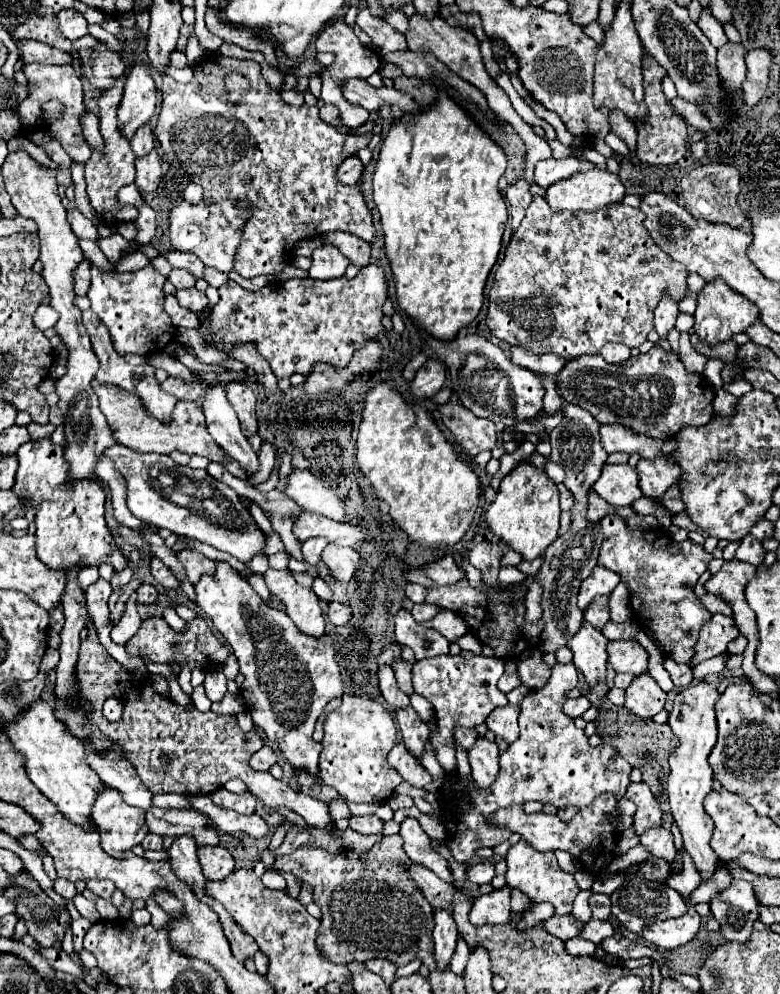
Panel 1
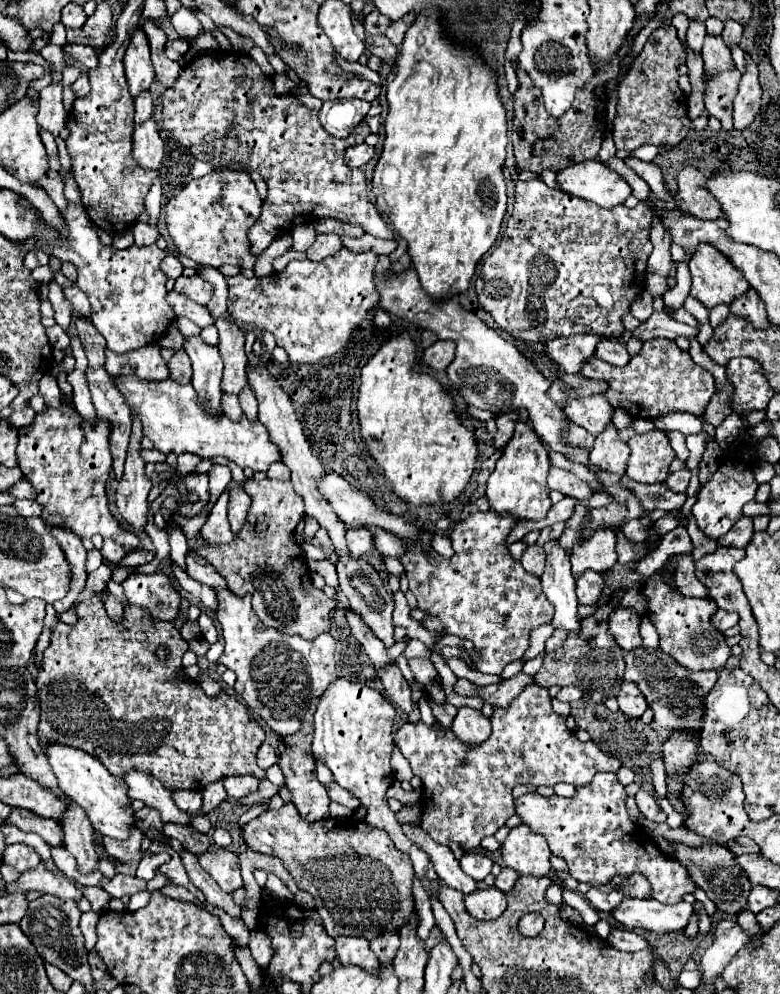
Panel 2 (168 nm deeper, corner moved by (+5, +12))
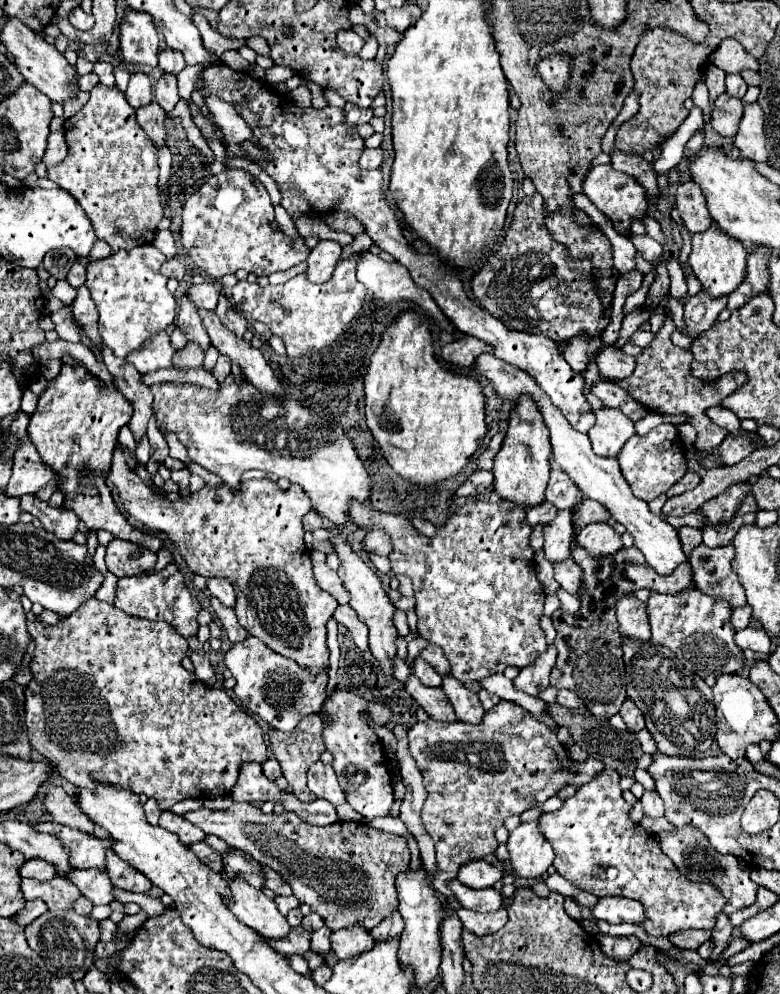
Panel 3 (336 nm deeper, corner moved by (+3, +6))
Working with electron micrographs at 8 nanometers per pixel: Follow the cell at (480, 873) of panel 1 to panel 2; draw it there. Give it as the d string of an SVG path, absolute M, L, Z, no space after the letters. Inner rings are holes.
M466 852L462 858L460 858L460 866L462 870L472 876L474 880L484 880L490 870L492 870L492 860L480 852Z

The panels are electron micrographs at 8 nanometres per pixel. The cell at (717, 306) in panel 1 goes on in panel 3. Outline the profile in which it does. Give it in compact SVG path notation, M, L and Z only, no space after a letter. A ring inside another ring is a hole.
M708 228L706 232L692 236L692 254L690 254L690 266L696 274L696 278L702 284L702 290L708 292L710 298L722 298L732 294L746 278L746 260L748 252L740 240L732 240L730 236L724 236L724 232L716 228Z

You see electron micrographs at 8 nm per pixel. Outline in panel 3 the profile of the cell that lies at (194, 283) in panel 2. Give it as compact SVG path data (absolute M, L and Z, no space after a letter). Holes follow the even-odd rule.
M204 282L204 284L192 284L188 288L188 300L194 302L196 308L206 308L206 310L214 310L216 302L218 302L220 290L214 282Z

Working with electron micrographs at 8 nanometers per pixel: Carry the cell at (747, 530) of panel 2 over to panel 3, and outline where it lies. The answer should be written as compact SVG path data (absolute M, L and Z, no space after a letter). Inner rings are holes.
M746 514L746 516L736 516L736 520L732 520L732 524L720 524L720 528L704 528L704 544L708 548L728 546L742 526L754 524L754 518L756 518L756 514Z

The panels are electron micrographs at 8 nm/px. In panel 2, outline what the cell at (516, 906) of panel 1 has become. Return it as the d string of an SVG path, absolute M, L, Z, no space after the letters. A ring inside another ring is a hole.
M502 868L502 872L500 872L500 876L496 876L496 888L500 888L500 890L504 890L504 892L508 892L512 886L514 886L514 882L516 882L516 878L518 878L518 874L512 870L512 868Z

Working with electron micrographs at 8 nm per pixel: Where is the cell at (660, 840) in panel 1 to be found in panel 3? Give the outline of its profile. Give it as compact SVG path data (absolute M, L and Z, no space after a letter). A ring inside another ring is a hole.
M656 790L644 792L644 796L640 798L640 802L644 806L644 814L646 816L650 816L650 818L662 818L664 816L664 804L662 804L662 800L660 800L660 796L658 796Z

